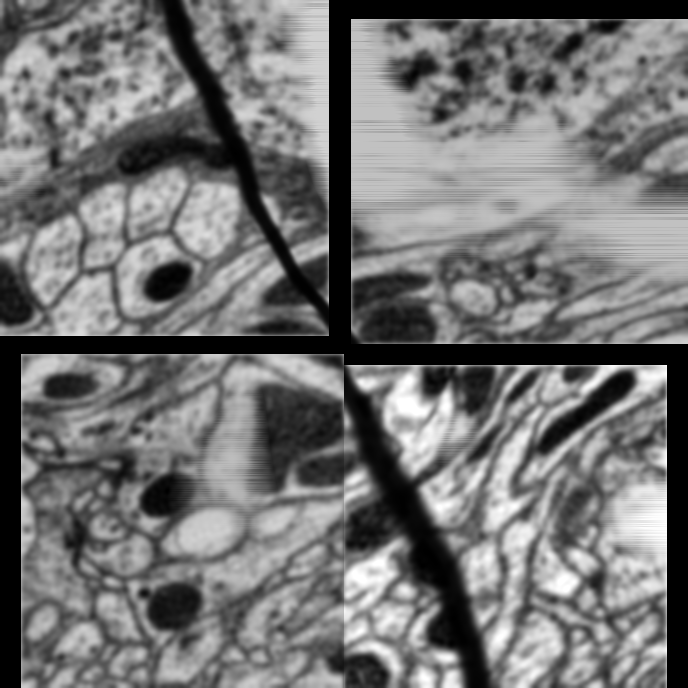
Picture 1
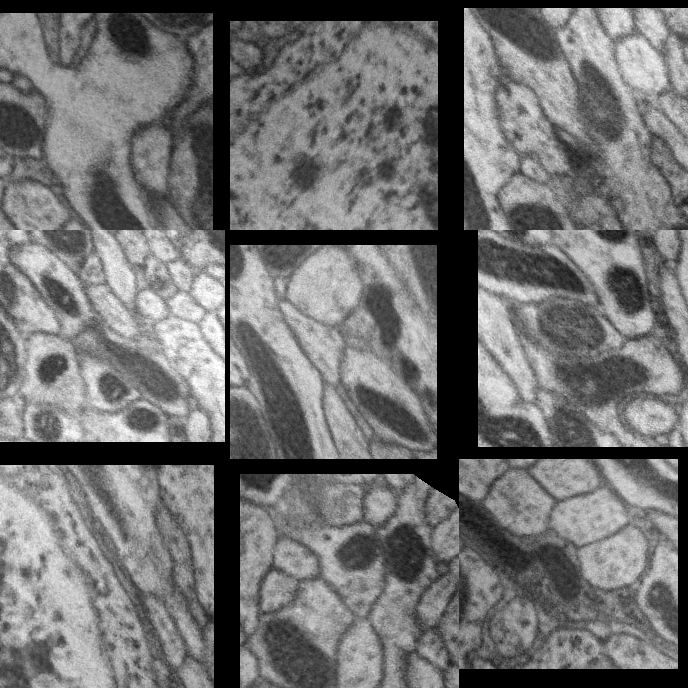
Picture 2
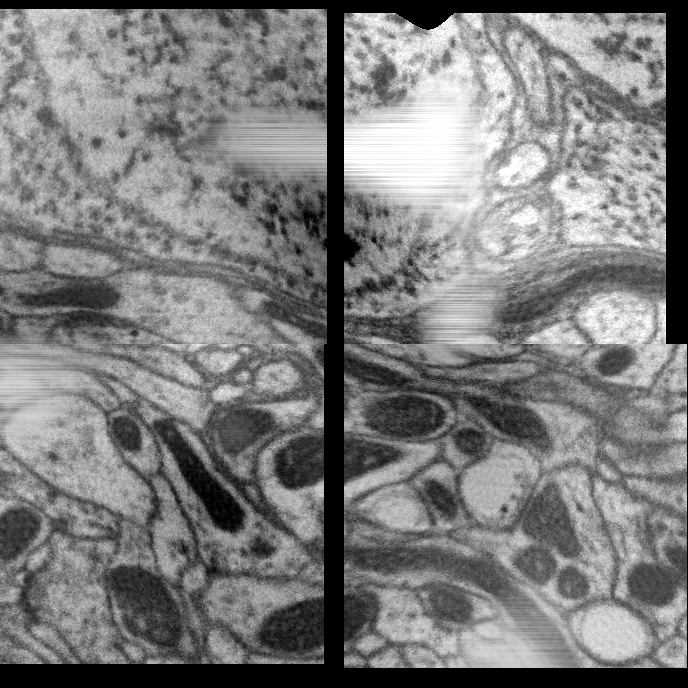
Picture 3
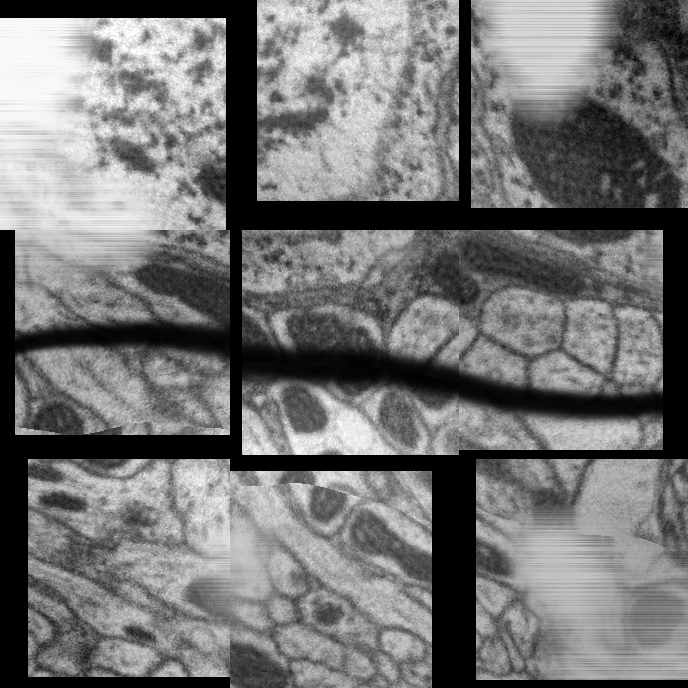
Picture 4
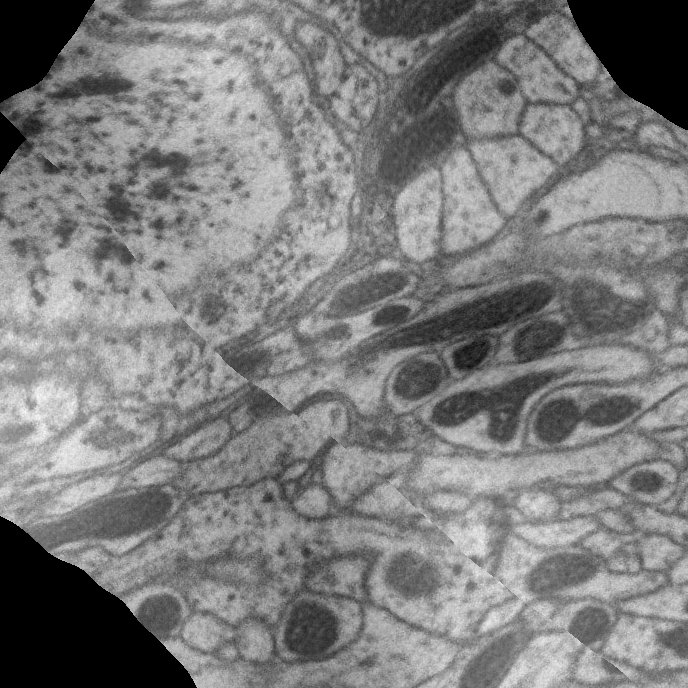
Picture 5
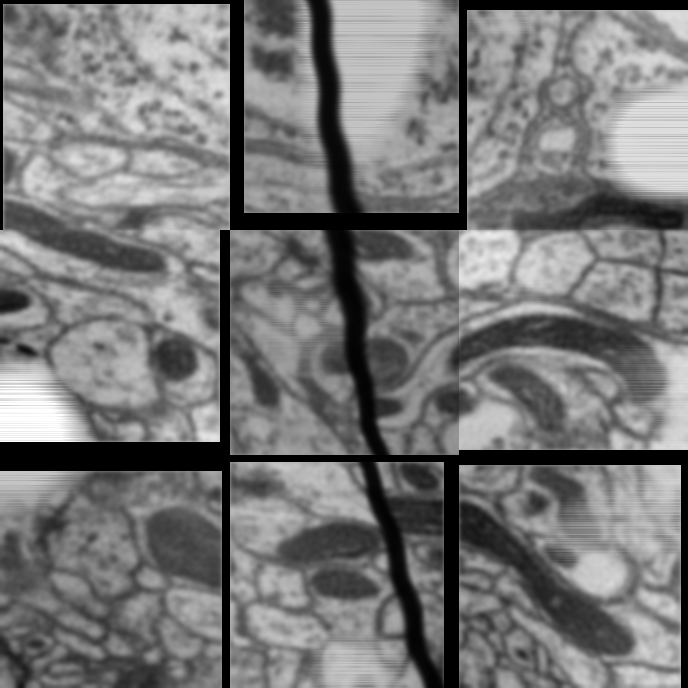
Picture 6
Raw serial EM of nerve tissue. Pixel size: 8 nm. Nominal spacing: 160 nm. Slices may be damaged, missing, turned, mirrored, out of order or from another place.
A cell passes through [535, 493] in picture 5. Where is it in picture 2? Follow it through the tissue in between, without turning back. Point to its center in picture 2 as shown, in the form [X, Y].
[197, 426]

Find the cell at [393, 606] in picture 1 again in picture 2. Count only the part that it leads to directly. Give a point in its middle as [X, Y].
[258, 531]

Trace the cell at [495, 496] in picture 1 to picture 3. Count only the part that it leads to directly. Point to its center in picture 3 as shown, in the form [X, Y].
[173, 539]

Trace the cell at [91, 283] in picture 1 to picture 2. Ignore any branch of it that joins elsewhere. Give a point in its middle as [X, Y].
[34, 211]

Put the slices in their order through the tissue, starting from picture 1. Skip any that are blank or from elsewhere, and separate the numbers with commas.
1, 3, 6, 2, 4, 5

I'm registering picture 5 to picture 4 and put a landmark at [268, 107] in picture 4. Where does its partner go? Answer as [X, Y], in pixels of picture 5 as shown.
[195, 195]

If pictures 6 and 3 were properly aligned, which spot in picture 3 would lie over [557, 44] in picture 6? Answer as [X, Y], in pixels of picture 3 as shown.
[508, 118]

